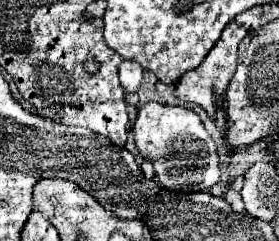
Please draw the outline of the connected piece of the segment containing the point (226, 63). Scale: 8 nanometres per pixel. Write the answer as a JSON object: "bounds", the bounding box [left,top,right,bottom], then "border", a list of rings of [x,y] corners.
{"bounds":[174,21,246,121],"border":[[[230,21],[226,25],[226,29],[222,31],[222,37],[220,41],[214,45],[214,49],[206,55],[206,59],[192,71],[184,73],[176,83],[174,83],[174,97],[182,99],[182,101],[190,101],[190,103],[196,103],[200,105],[208,117],[214,121],[214,113],[218,109],[218,99],[222,99],[226,95],[226,89],[234,77],[234,69],[238,65],[238,45],[240,41],[246,37],[246,29],[238,27],[236,21]]]}

